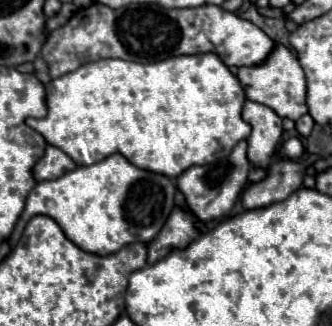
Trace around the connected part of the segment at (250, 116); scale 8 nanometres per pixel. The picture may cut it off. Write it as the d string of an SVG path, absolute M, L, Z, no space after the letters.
M246 101L242 117L252 125L248 137L248 159L252 165L268 167L278 143L282 139L282 119L266 105Z

